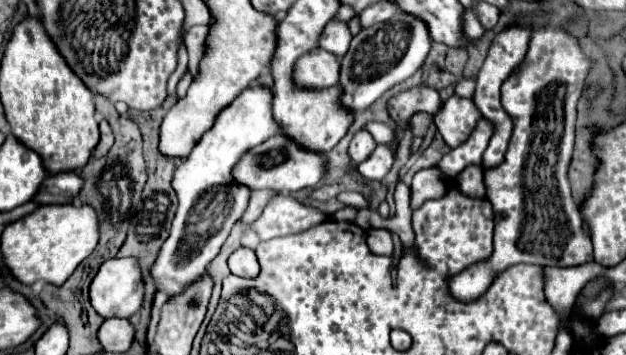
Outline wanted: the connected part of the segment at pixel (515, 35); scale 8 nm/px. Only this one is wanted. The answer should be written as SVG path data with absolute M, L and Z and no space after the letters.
M518 21L512 23L510 27L506 27L504 31L496 33L490 49L488 49L488 57L478 73L478 83L476 83L476 91L474 91L474 105L478 107L478 111L482 113L482 117L490 119L496 127L490 143L488 143L488 149L484 151L482 155L482 165L484 167L498 167L502 161L504 161L504 153L508 149L508 141L510 141L510 135L512 135L512 119L508 117L508 113L502 109L502 103L500 103L500 87L502 83L508 79L508 75L524 61L526 57L526 51L528 51L528 43L530 43L530 27L528 25L520 25Z

